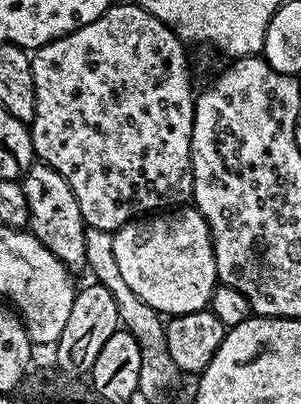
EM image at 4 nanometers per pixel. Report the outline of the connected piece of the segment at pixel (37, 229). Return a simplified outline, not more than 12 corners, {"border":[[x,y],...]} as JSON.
{"border":[[36,162],[22,177],[29,231],[67,269],[85,269],[72,186]]}

